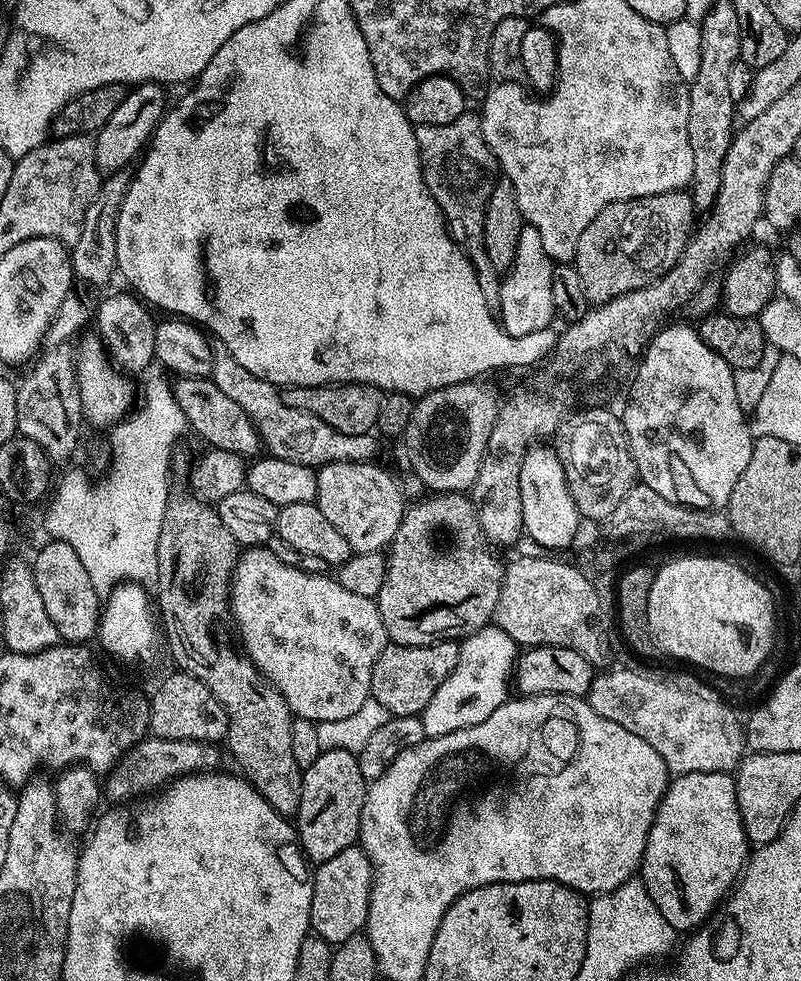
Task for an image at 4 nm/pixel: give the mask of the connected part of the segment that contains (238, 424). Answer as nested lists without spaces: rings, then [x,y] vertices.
[[[179,377],[172,384],[172,393],[178,398],[178,406],[182,406],[182,414],[189,429],[193,433],[196,431],[205,440],[208,448],[230,450],[230,454],[238,454],[245,458],[255,457],[261,451],[260,435],[256,432],[256,425],[250,422],[246,410],[242,410],[238,402],[233,402],[229,396],[222,394],[222,390],[218,390],[218,386],[211,378]]]

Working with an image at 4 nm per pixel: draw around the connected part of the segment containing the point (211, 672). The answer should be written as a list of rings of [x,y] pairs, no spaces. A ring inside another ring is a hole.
[[[185,494],[177,498],[169,499],[168,509],[164,515],[162,522],[162,534],[158,538],[158,574],[155,583],[160,584],[160,600],[158,596],[158,612],[162,617],[162,628],[166,633],[166,644],[172,647],[172,656],[176,659],[175,667],[181,672],[188,672],[194,678],[198,678],[210,690],[210,694],[214,694],[214,698],[218,698],[218,702],[222,702],[222,706],[228,715],[228,734],[226,737],[226,745],[232,751],[234,759],[240,763],[239,771],[245,780],[253,783],[258,790],[263,790],[265,795],[277,808],[283,809],[286,817],[292,818],[300,811],[300,799],[302,798],[302,778],[304,777],[302,769],[298,766],[298,762],[294,762],[294,749],[292,749],[292,739],[290,739],[290,730],[292,729],[292,721],[294,719],[292,711],[288,708],[288,704],[282,698],[282,694],[276,687],[268,682],[263,674],[256,668],[256,663],[248,656],[243,647],[238,643],[237,633],[234,631],[234,621],[232,618],[232,605],[230,603],[230,589],[232,586],[232,575],[236,571],[236,561],[238,559],[238,545],[234,537],[230,534],[230,530],[226,530],[226,526],[222,526],[222,518],[216,513],[215,507],[209,504],[207,500],[198,500],[191,494]]]

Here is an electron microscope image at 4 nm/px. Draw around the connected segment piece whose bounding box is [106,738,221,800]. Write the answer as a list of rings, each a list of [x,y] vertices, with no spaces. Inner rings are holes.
[[[145,738],[134,745],[132,751],[120,761],[118,767],[111,773],[112,781],[106,784],[106,792],[116,800],[135,798],[146,787],[161,784],[167,780],[179,781],[182,776],[190,776],[201,772],[211,772],[219,769],[220,752],[216,744],[203,744],[197,740],[162,740]]]

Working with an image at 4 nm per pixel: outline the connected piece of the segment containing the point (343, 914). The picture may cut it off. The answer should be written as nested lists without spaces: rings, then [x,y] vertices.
[[[353,846],[342,850],[342,854],[334,854],[334,858],[322,862],[315,869],[311,882],[310,928],[315,935],[335,946],[365,931],[372,889],[372,867],[363,848]]]

